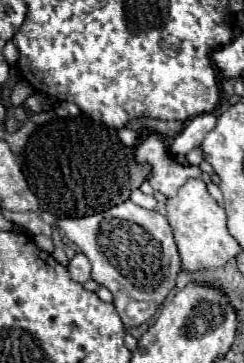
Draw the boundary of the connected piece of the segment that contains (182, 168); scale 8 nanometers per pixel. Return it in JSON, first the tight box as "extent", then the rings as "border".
{"extent":[136,135,202,197],"border":[[[148,135],[144,141],[138,143],[136,161],[152,165],[148,181],[156,191],[160,191],[166,197],[174,195],[174,191],[178,191],[178,187],[182,187],[186,179],[202,175],[198,167],[176,163],[166,145],[156,135]]]}

